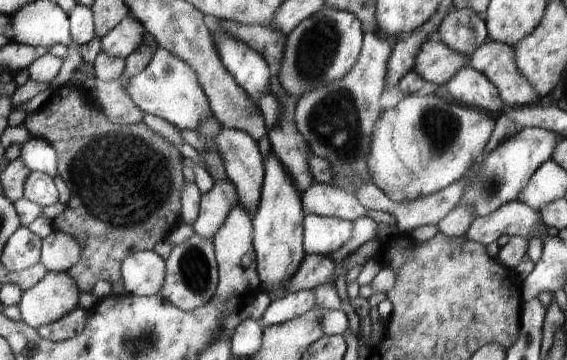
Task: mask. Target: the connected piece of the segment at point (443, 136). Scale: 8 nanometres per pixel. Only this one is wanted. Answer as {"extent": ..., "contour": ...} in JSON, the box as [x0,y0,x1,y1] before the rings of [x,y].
{"extent":[366,94,495,202],"contour":[[[409,94],[393,108],[382,112],[374,124],[370,152],[366,159],[367,171],[371,181],[382,192],[396,202],[416,201],[419,198],[437,193],[454,181],[460,180],[469,168],[474,166],[478,156],[482,156],[490,134],[495,130],[492,116],[480,108],[468,105],[446,104],[444,95]]]}

